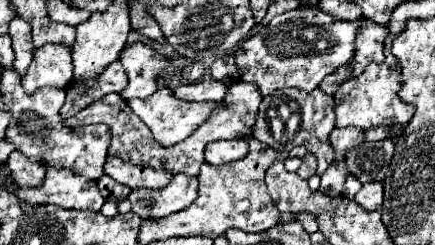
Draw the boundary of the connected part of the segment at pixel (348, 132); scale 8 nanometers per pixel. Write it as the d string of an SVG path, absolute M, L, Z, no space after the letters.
M345 127L345 129L333 129L329 135L329 141L333 145L335 161L343 161L345 153L353 149L355 145L361 145L365 141L365 131L355 129L355 127Z

